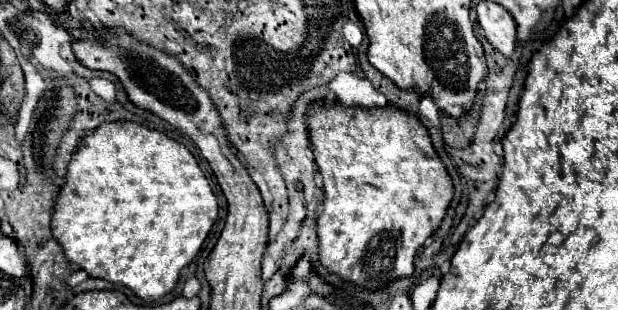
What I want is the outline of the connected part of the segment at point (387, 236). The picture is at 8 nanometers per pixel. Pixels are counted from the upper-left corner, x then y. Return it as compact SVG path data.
M321 101L321 103L313 103L309 109L311 111L307 113L307 131L309 131L315 163L319 167L319 173L323 175L323 181L325 181L325 185L323 185L323 193L325 193L323 211L317 217L319 261L321 261L321 265L327 267L329 273L335 273L335 275L343 277L345 281L351 281L355 285L369 287L369 289L387 287L397 277L411 277L411 273L413 273L413 259L415 259L419 247L423 247L423 243L437 231L437 227L441 225L443 215L445 215L445 211L447 211L447 207L449 207L449 203L453 199L453 181L451 181L451 177L449 177L443 161L439 159L439 155L437 155L437 151L435 151L435 147L431 143L427 127L419 121L417 115L407 113L405 109L393 107L393 105L387 105L387 109L383 109L383 107L377 107L377 109L343 107L341 103L333 103L331 107L325 107L325 103Z

